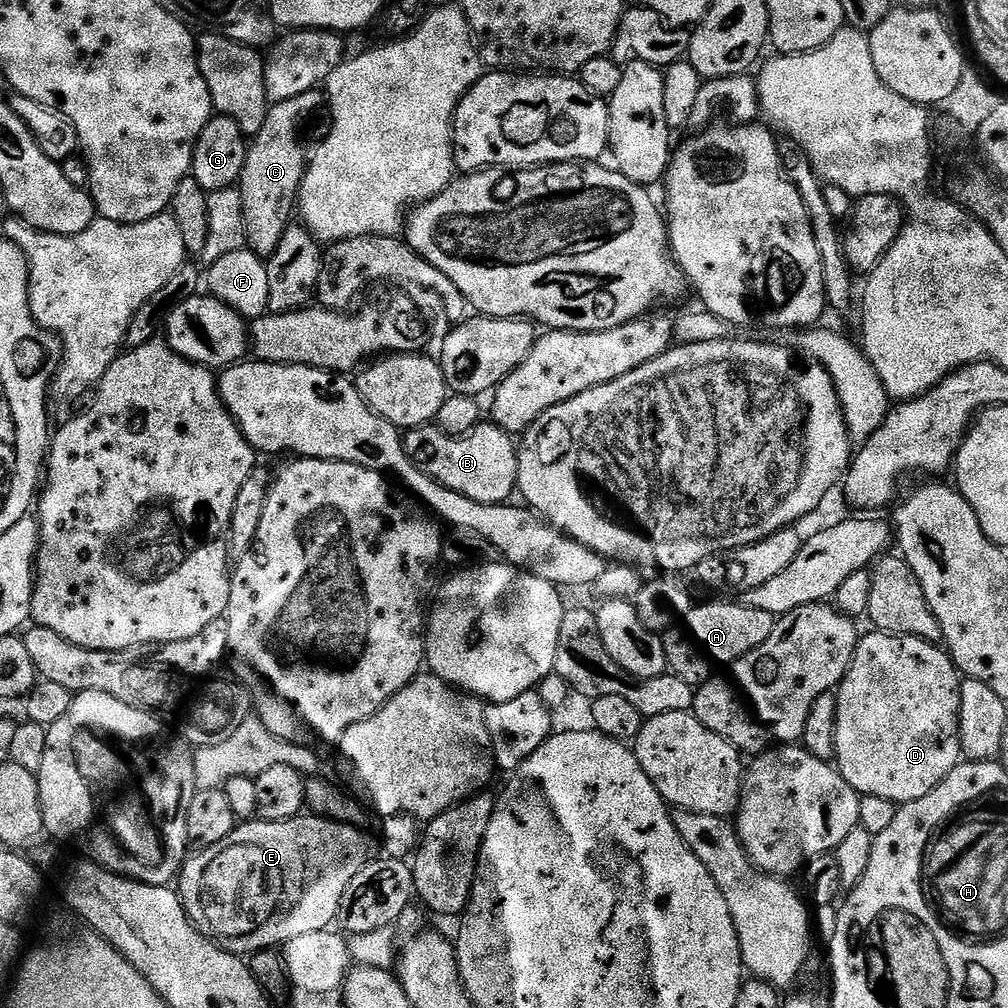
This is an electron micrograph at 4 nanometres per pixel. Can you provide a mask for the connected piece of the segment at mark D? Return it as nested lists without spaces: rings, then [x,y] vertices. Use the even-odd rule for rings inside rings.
[[[872,630],[861,635],[859,644],[856,645],[856,653],[850,662],[848,672],[840,684],[836,697],[838,698],[838,718],[836,719],[836,758],[835,767],[840,769],[842,778],[859,792],[861,796],[873,796],[874,798],[886,798],[899,806],[910,802],[914,798],[922,798],[934,790],[950,774],[953,766],[961,763],[960,751],[960,686],[961,673],[957,672],[956,665],[952,663],[951,656],[943,647],[937,646],[933,641],[914,638],[913,636],[894,636],[891,632]]]

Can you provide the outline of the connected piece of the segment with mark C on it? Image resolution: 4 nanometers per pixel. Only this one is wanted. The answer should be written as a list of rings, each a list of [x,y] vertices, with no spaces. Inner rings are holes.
[[[320,90],[298,94],[298,98],[286,98],[286,102],[272,104],[262,130],[251,137],[238,189],[242,214],[245,216],[246,247],[255,256],[272,256],[274,250],[278,250],[278,242],[282,242],[282,234],[286,234],[289,224],[293,223],[306,167],[306,152],[304,156],[304,148],[300,145],[300,127],[320,107],[323,109],[325,104],[325,93]]]

